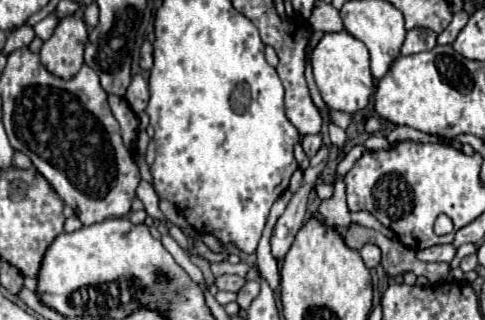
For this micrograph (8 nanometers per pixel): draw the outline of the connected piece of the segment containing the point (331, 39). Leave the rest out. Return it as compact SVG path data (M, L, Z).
M345 29L339 33L325 33L311 53L311 65L315 83L323 101L337 111L355 113L361 111L373 95L373 77L369 71L369 51L363 41L351 37Z

